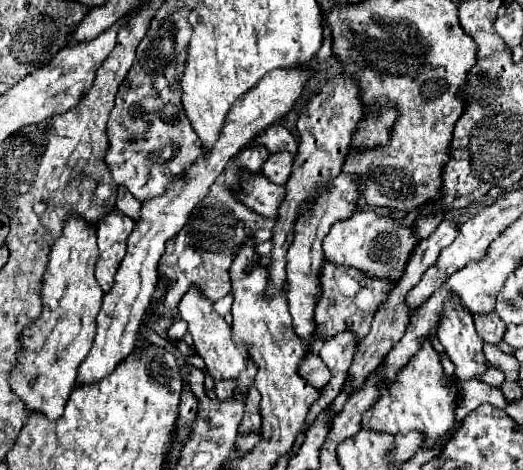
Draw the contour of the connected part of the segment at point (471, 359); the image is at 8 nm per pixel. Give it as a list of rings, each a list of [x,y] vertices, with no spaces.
[[[460,304],[444,306],[444,320],[440,320],[438,340],[446,348],[448,358],[456,366],[456,378],[468,380],[486,372],[486,358],[482,352],[482,340],[474,328],[472,314]]]

